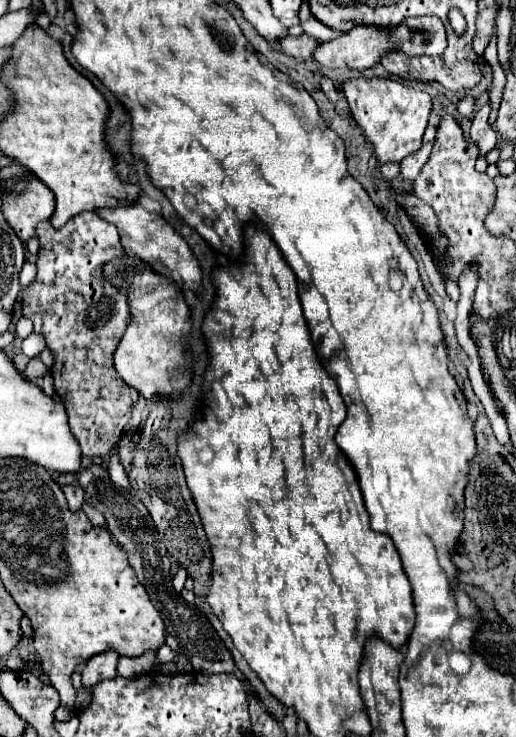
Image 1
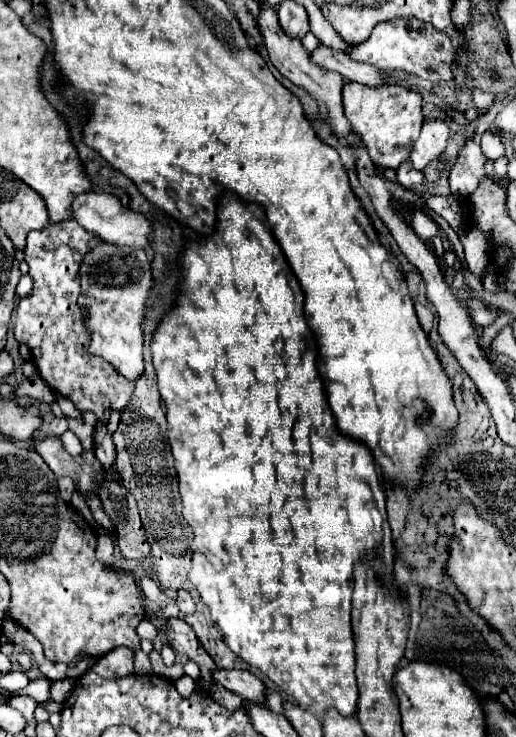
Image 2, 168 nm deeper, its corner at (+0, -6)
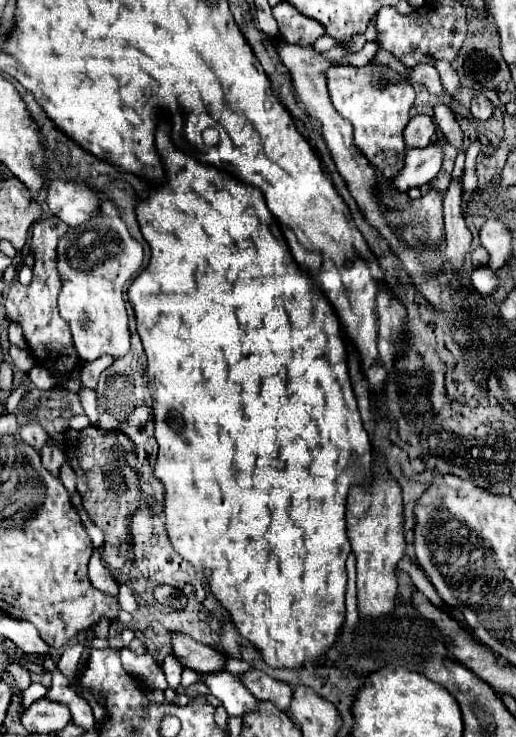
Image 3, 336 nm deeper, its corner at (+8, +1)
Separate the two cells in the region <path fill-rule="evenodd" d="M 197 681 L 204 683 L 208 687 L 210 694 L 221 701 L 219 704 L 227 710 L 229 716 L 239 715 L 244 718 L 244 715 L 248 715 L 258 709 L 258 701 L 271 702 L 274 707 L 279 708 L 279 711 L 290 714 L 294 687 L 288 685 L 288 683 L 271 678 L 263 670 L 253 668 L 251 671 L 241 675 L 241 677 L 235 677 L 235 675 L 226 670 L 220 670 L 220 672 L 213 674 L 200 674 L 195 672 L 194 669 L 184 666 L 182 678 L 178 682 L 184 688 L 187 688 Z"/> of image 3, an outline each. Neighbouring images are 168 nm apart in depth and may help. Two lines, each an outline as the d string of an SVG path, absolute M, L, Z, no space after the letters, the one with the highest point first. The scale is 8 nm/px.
M183 667L182 678L178 681L184 688L191 686L197 681L208 687L210 694L217 697L219 704L227 710L229 716L244 715L258 709L258 700L252 696L248 689L244 688L243 682L226 670L213 674L200 674L194 669Z
M257 668L244 673L238 679L258 701L271 702L279 711L290 714L294 687L271 678L265 671Z

